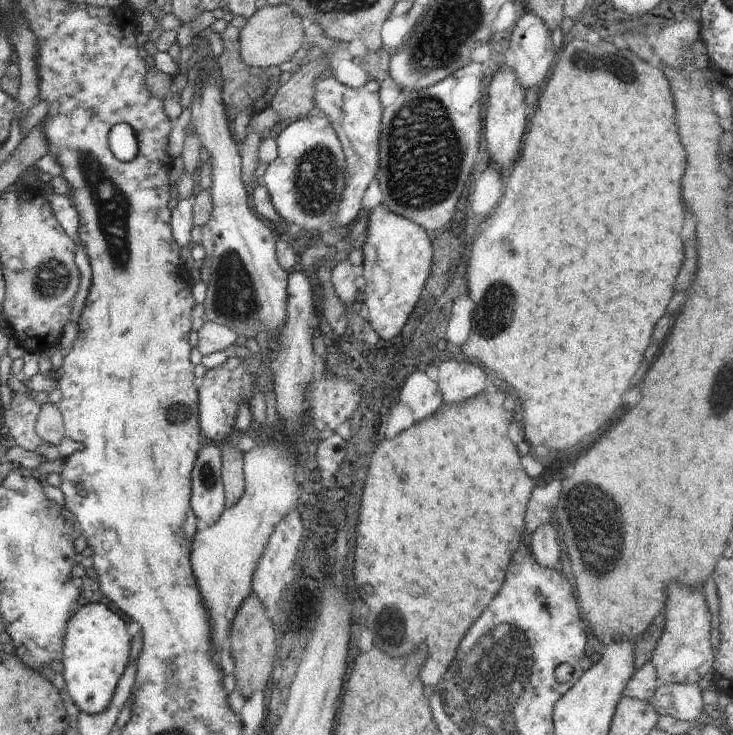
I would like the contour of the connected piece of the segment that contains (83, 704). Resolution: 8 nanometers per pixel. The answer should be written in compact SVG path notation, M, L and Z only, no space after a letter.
M102 604L82 605L70 617L66 627L61 662L64 665L66 688L74 704L86 714L103 713L112 700L130 656L130 636L126 622Z

